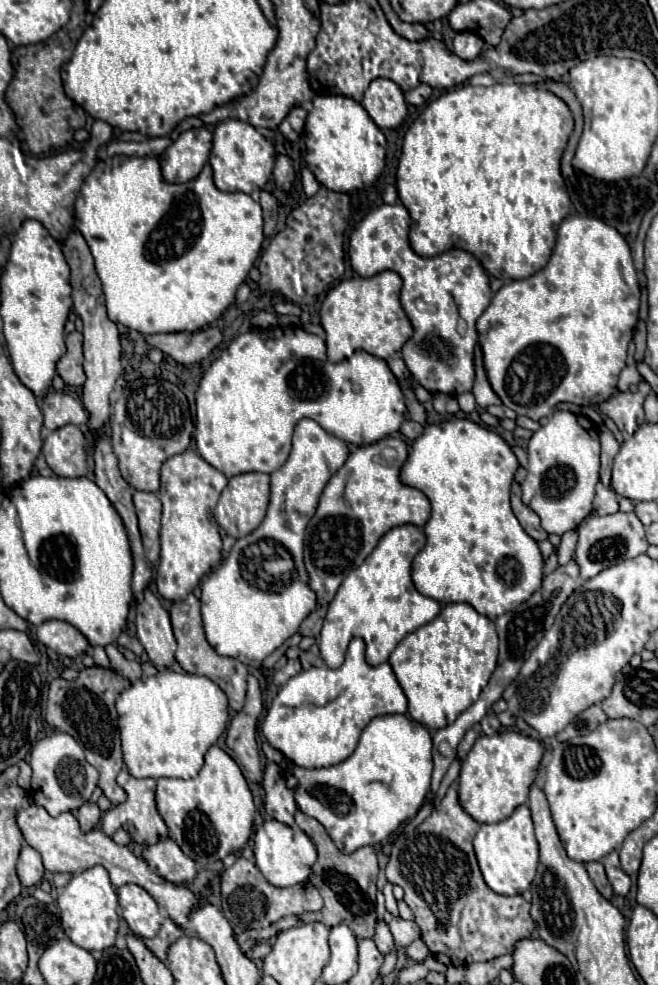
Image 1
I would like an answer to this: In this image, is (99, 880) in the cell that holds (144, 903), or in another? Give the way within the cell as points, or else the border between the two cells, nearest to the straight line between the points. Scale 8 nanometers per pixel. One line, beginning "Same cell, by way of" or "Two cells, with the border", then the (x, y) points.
Two cells, with the border (116, 888), (118, 902), (120, 905), (120, 918), (122, 923)

